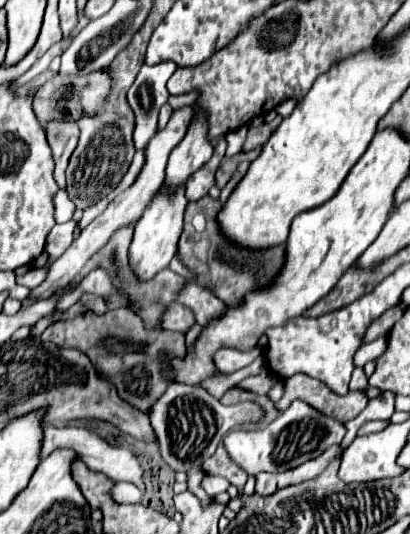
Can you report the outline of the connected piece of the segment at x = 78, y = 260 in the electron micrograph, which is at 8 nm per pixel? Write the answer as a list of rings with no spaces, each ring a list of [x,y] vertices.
[[[181,107],[181,109],[175,109],[175,111],[173,111],[173,115],[171,115],[167,127],[161,129],[161,131],[157,131],[155,137],[149,141],[149,145],[147,145],[147,149],[145,149],[145,165],[143,165],[141,173],[137,175],[135,183],[133,183],[127,191],[123,191],[119,197],[115,197],[115,199],[109,203],[109,207],[107,207],[93,223],[89,223],[89,225],[81,231],[81,235],[71,243],[71,247],[51,265],[51,269],[49,269],[49,273],[47,273],[47,281],[45,281],[43,285],[39,285],[37,289],[31,291],[29,303],[23,303],[23,309],[27,309],[31,303],[35,303],[35,301],[39,301],[39,299],[51,297],[57,287],[67,285],[67,283],[81,271],[81,267],[91,259],[91,255],[97,253],[97,251],[109,241],[109,237],[117,231],[117,227],[127,225],[127,223],[137,223],[137,219],[141,217],[141,213],[145,211],[145,207],[147,207],[149,201],[153,199],[153,195],[157,193],[157,189],[165,183],[165,167],[167,167],[169,153],[171,153],[171,149],[185,137],[185,131],[187,131],[191,119],[193,119],[193,109],[191,109],[191,107]]]

